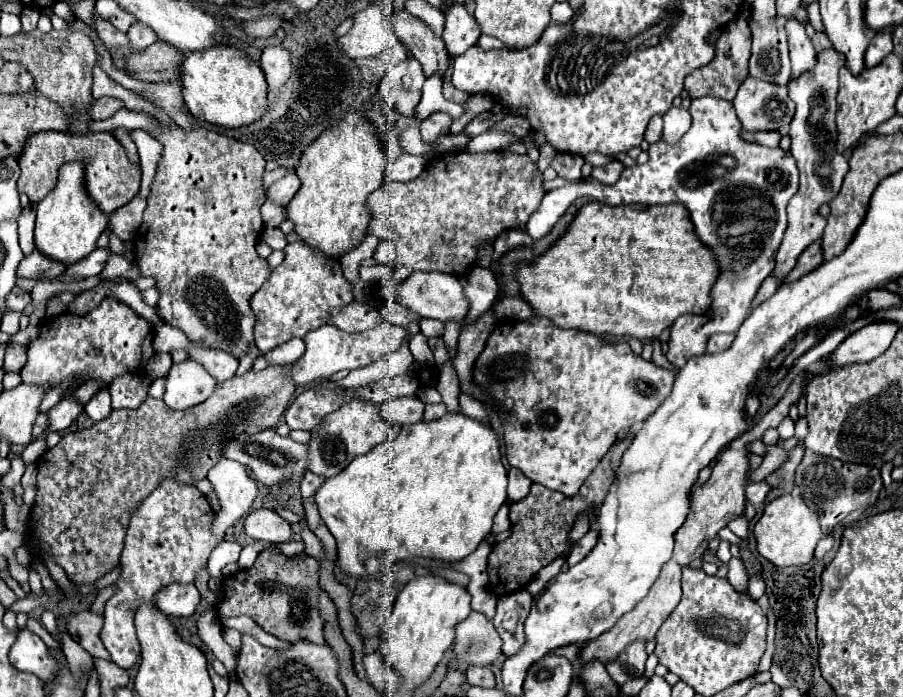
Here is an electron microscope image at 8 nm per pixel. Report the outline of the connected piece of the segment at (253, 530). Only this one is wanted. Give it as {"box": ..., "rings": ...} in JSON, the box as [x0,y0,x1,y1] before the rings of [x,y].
{"box":[244,509,294,543],"rings":[[[270,509],[252,511],[246,517],[244,531],[248,537],[266,541],[266,543],[288,543],[292,541],[292,535],[294,535],[290,523]]]}

